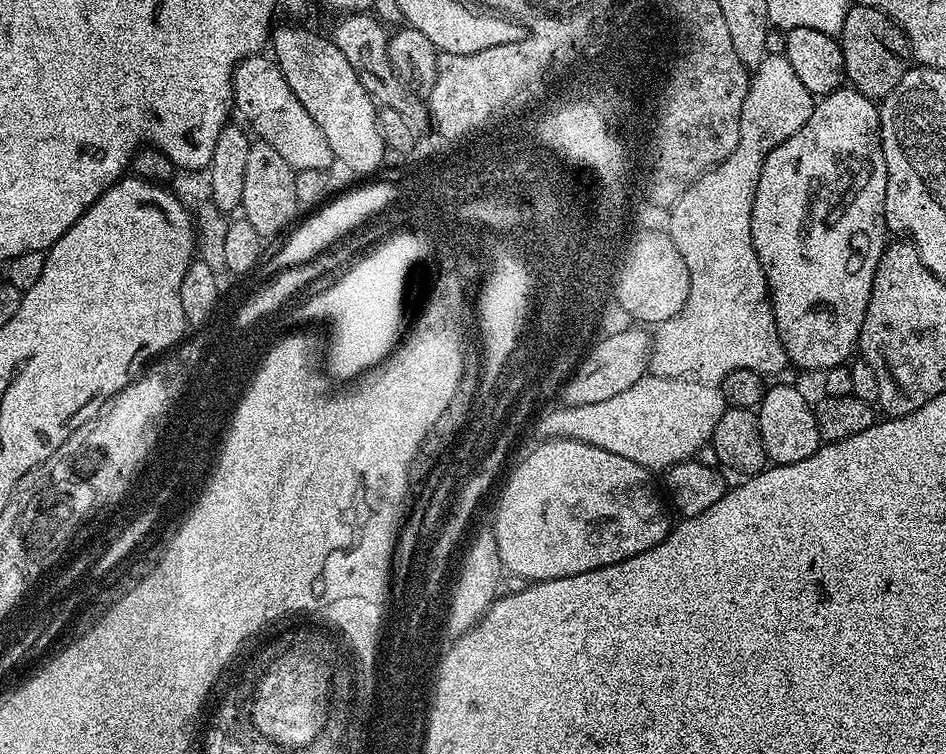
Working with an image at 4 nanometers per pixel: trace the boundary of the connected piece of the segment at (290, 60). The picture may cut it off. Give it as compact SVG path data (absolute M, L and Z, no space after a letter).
M292 24L279 28L270 36L270 48L276 51L274 59L294 98L306 106L306 114L310 114L310 118L318 122L318 130L326 134L333 157L360 176L375 173L386 160L386 136L378 116L376 120L378 105L362 86L358 74L354 74L354 66L346 62L346 54L342 54L327 35L319 36L308 28L295 28Z

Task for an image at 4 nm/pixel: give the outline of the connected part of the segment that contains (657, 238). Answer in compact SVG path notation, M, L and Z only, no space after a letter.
M651 230L634 242L632 256L626 258L623 280L618 282L618 294L634 320L644 326L666 322L682 310L686 294L690 294L690 274L667 231Z

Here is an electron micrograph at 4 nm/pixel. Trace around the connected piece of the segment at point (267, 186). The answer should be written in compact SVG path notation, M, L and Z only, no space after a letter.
M253 142L250 146L250 155L246 157L246 179L242 186L242 198L240 208L242 209L243 219L258 230L261 238L276 236L298 213L296 195L294 194L294 182L296 172L274 150L274 146L263 142Z

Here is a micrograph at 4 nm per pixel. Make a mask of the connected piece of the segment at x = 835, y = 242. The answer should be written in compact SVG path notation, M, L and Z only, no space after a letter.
M841 86L832 91L829 96L819 97L813 103L810 118L806 118L806 126L802 126L798 134L790 134L786 142L774 146L774 150L770 150L762 166L750 218L750 238L754 242L754 254L758 254L758 262L762 262L762 270L766 274L768 295L772 298L774 322L778 326L780 341L793 365L797 364L800 368L809 368L810 371L819 373L821 370L841 367L847 361L844 359L851 352L857 351L862 322L866 318L866 306L870 302L874 274L878 270L878 262L886 247L884 207L886 206L887 173L880 145L880 110L877 101L873 97L864 96L851 86Z

